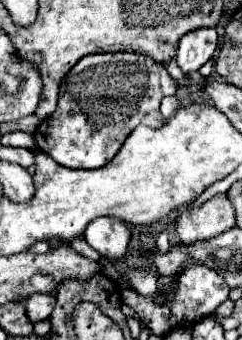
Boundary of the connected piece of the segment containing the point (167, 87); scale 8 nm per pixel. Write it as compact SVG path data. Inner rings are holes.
M96 53L82 57L62 79L58 91L58 107L56 111L42 121L34 131L36 147L48 153L58 165L70 169L98 169L106 165L122 147L124 139L138 127L138 125L152 125L162 127L164 117L160 113L160 101L166 95L174 95L178 83L168 75L166 65L152 61L150 57L136 55L136 53Z

